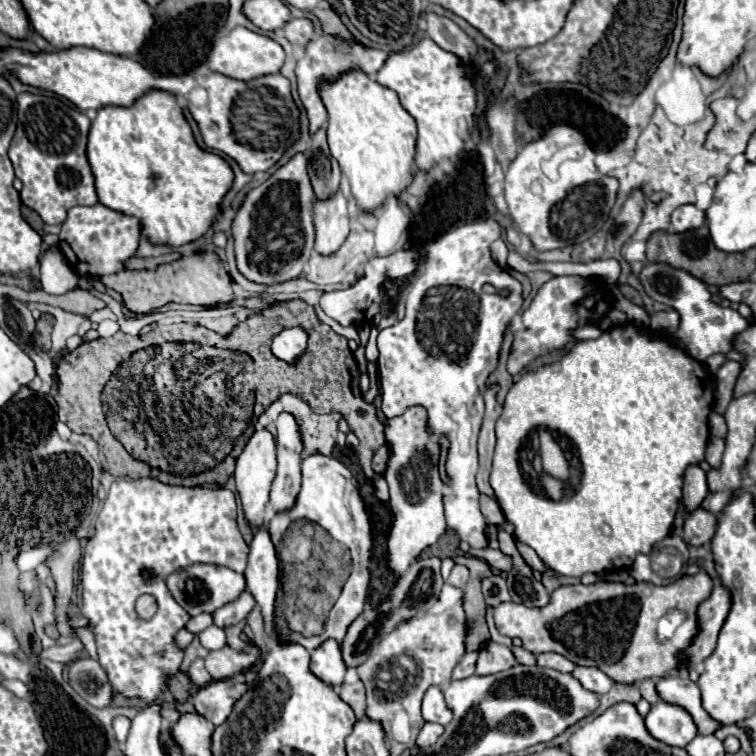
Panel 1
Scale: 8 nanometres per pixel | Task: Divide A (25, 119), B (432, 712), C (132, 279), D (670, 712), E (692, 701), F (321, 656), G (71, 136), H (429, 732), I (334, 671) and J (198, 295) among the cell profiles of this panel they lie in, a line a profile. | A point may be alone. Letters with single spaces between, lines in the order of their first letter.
A G
B
C J
D
E
F I
H

